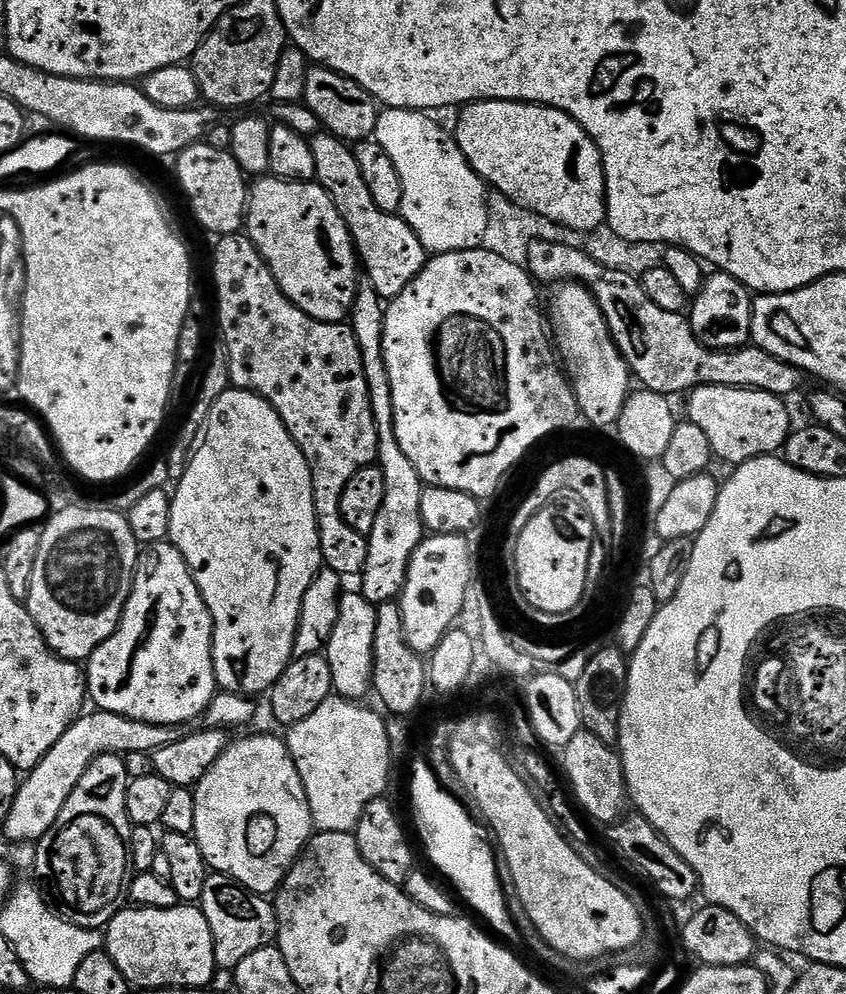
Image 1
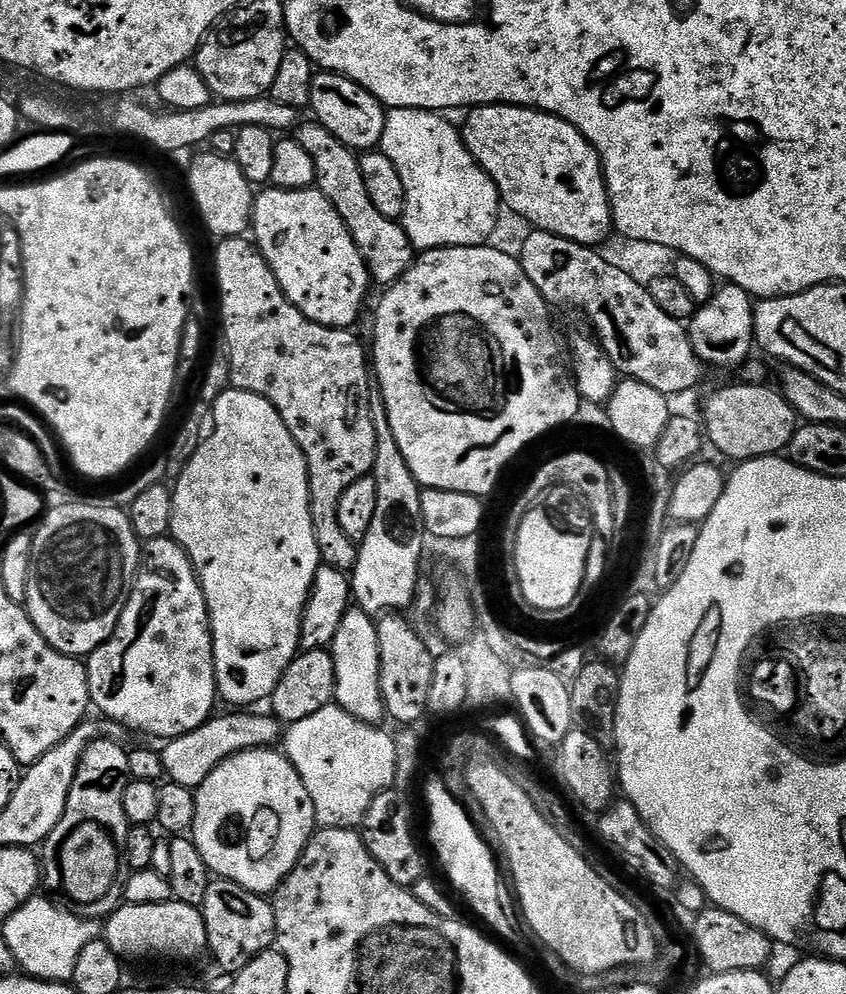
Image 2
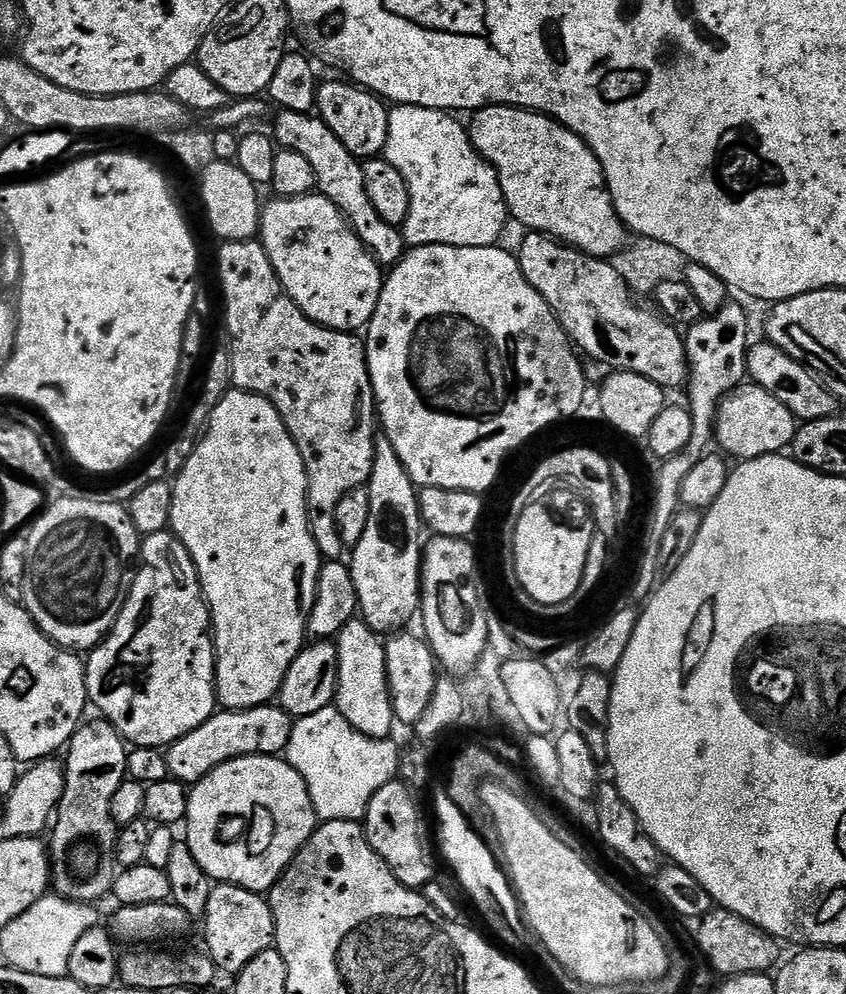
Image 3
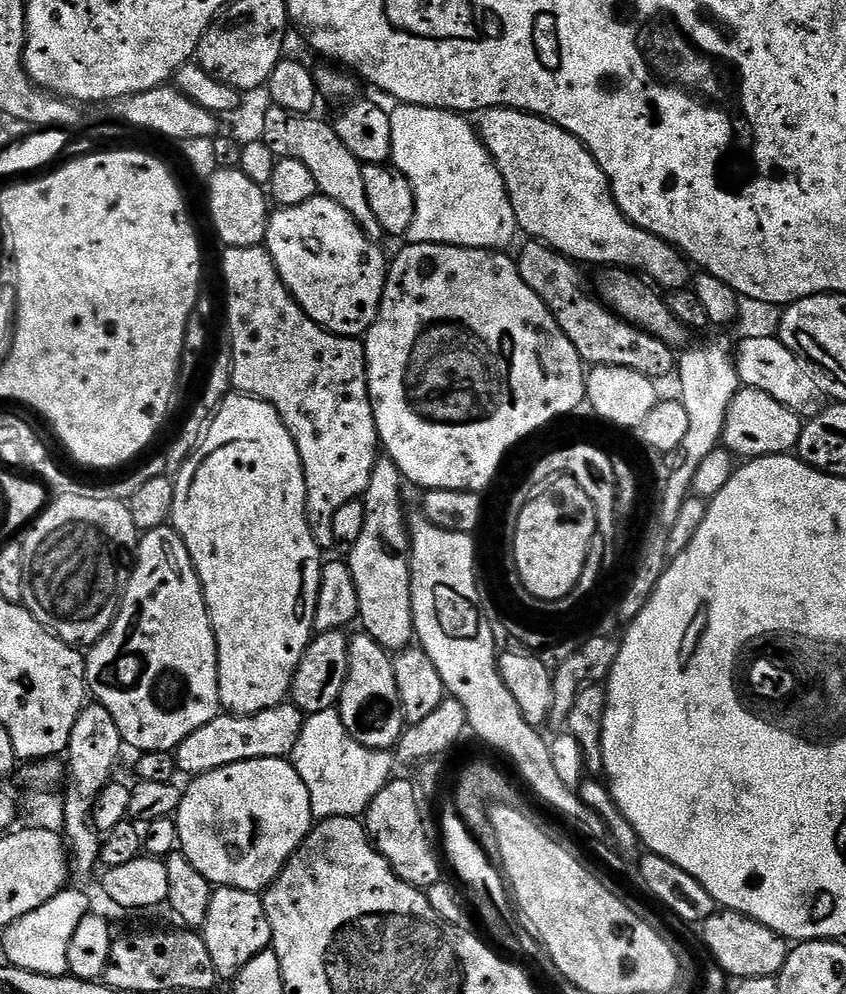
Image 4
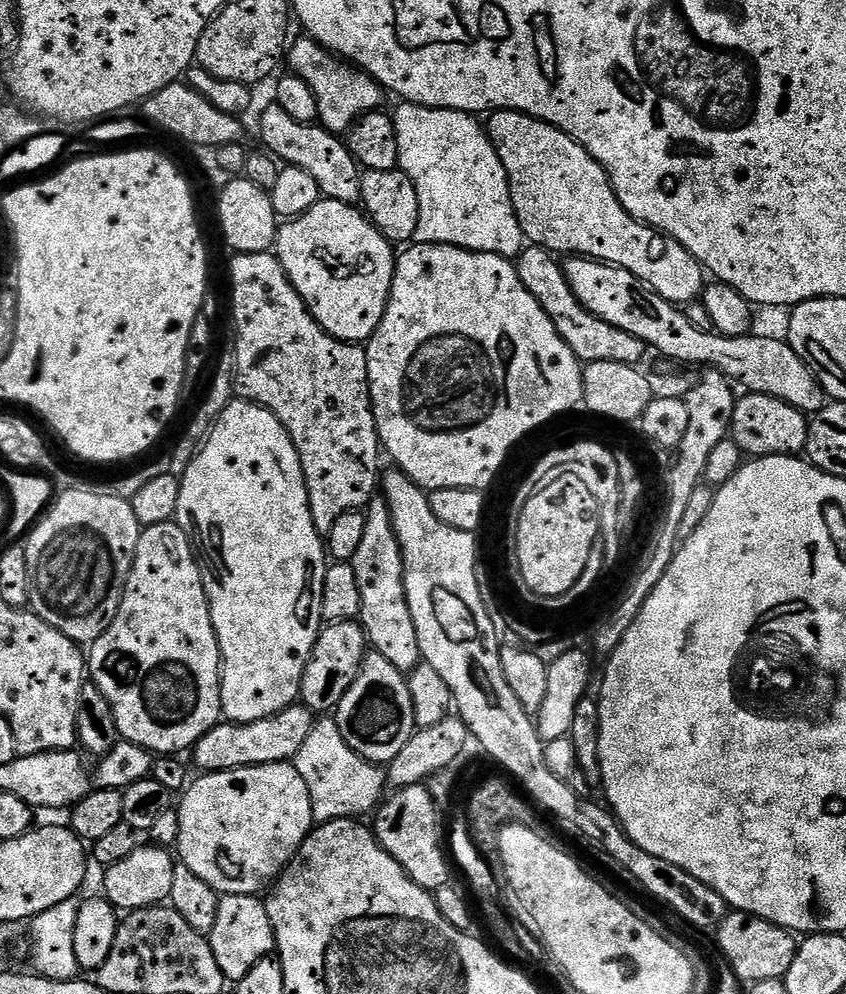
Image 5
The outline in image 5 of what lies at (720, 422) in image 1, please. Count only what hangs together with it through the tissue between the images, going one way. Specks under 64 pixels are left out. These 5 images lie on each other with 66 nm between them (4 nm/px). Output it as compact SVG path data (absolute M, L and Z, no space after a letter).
M744 394L736 401L736 409L732 415L730 439L739 447L742 453L752 458L761 456L794 456L799 457L808 446L808 421L809 417L799 412L794 406L782 402L773 396L757 396Z

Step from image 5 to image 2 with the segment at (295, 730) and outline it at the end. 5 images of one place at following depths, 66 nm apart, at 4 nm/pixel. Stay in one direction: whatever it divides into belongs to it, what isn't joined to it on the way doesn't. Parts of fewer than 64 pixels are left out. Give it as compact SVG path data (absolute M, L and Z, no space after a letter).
M228 710L225 716L213 715L202 726L198 726L198 730L190 730L181 736L171 737L165 743L168 745L159 749L165 777L173 784L195 790L199 788L202 782L206 782L206 778L212 773L212 769L216 768L226 758L251 748L272 748L279 745L282 740L282 725L280 721L271 714L263 716L262 713L256 711L260 710Z

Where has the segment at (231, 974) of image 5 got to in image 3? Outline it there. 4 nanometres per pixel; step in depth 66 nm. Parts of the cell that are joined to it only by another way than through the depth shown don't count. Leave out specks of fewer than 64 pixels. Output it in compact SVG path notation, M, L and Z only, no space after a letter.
M217 883L213 887L202 924L208 957L221 973L239 974L250 961L258 958L258 954L273 947L276 939L272 907L267 899L261 893L240 888L237 884Z

